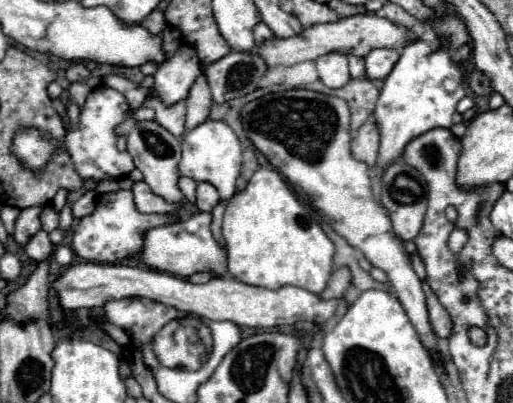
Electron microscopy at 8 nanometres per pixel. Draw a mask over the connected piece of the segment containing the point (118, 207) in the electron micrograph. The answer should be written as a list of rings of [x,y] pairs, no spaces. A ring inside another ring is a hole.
[[[120,188],[118,192],[98,194],[94,212],[80,218],[72,230],[72,250],[88,262],[114,264],[114,262],[120,262],[130,256],[140,258],[142,246],[144,246],[144,234],[150,228],[166,226],[172,222],[178,222],[176,214],[142,214],[142,212],[138,212],[132,190]]]

